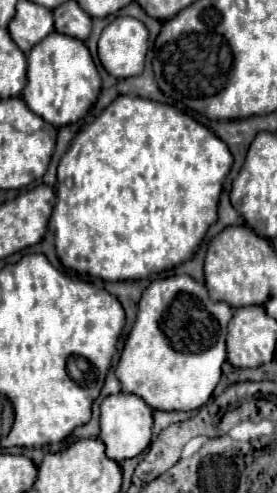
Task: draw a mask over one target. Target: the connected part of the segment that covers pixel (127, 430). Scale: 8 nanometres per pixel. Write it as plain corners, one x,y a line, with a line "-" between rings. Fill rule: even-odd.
129,392
111,394
101,402
99,412
101,412
99,438
105,442
109,458
113,458
115,462
135,458
149,446
151,434
153,434
153,408
147,406
139,396

